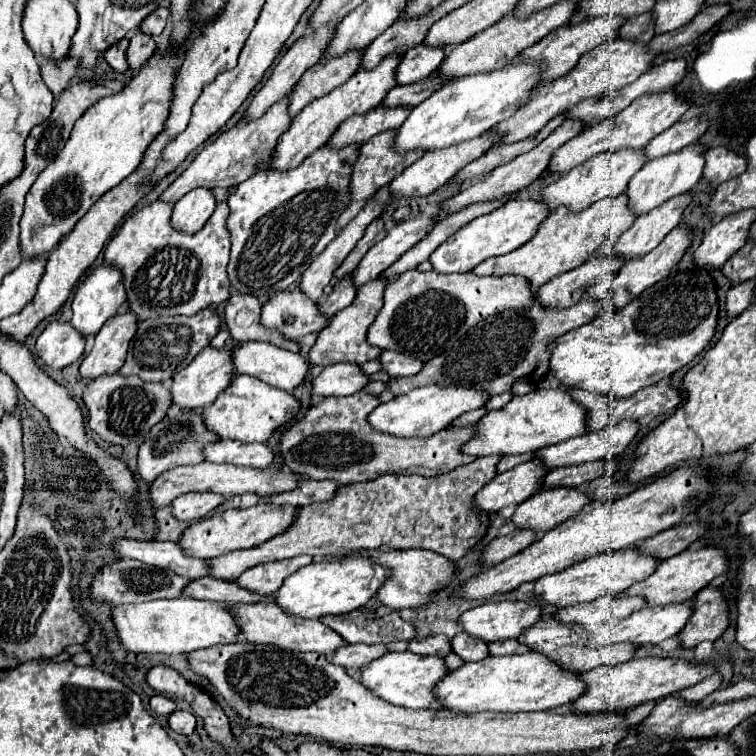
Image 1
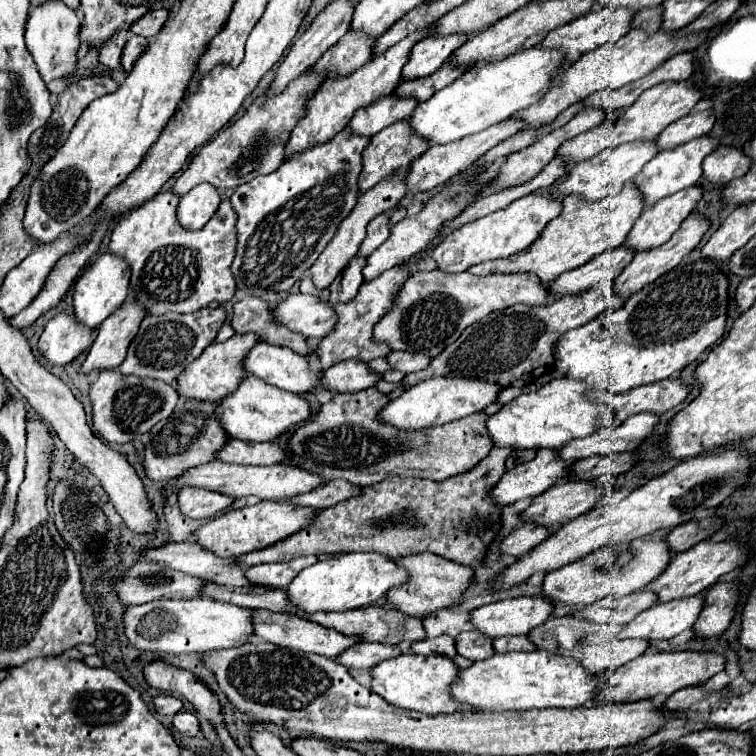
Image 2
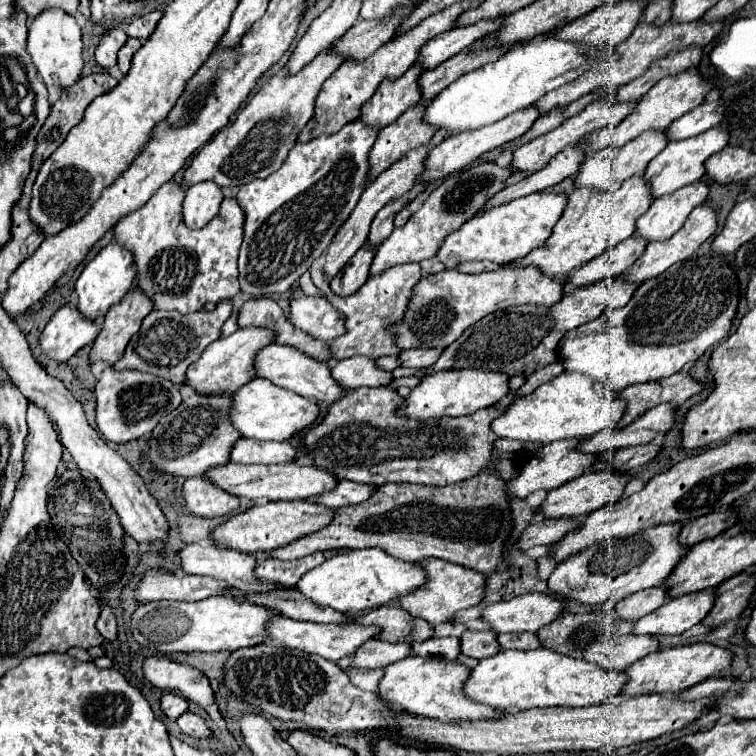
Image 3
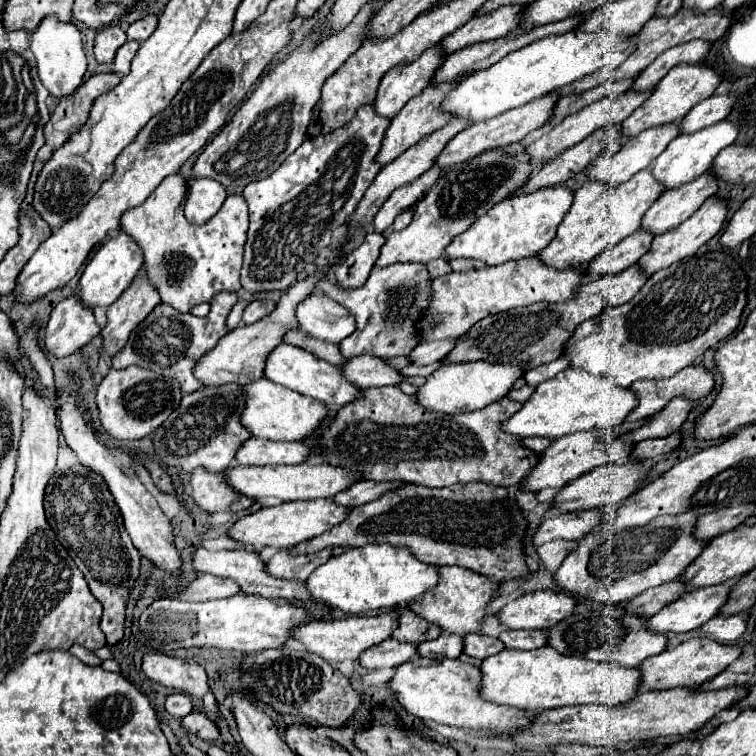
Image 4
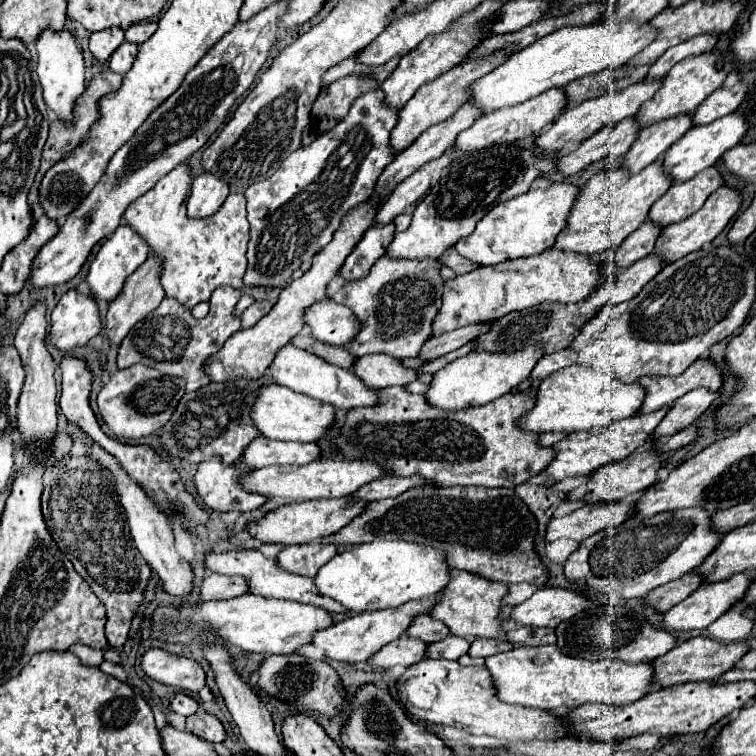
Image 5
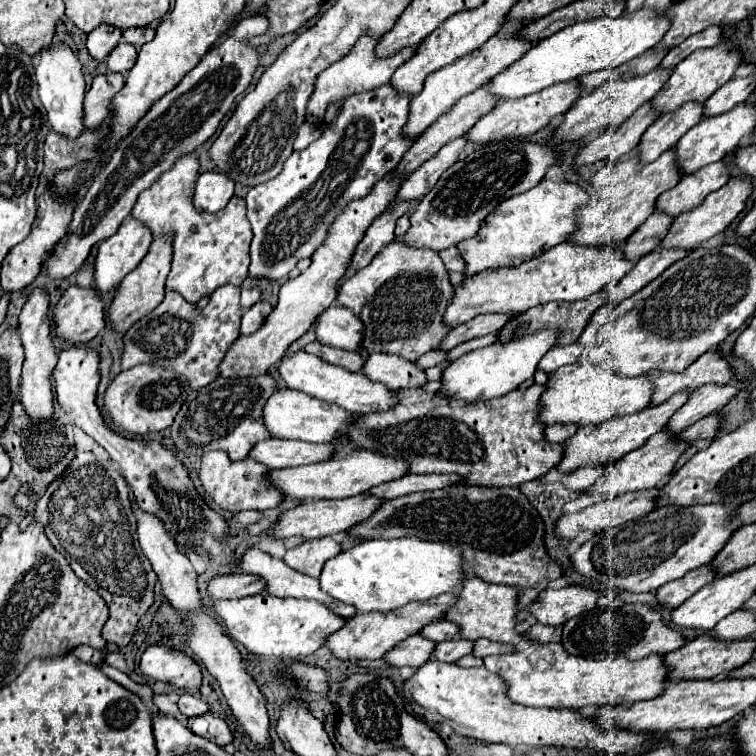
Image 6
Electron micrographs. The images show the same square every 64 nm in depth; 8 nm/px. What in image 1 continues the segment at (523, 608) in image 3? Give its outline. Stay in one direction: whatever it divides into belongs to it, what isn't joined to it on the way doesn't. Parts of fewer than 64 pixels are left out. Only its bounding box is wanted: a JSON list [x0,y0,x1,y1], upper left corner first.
[460,602,540,644]

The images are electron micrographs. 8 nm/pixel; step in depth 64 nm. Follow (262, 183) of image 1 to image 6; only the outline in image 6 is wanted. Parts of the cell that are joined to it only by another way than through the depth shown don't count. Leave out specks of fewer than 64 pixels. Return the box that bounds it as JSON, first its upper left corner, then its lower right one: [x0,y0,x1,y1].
[246,84,412,280]

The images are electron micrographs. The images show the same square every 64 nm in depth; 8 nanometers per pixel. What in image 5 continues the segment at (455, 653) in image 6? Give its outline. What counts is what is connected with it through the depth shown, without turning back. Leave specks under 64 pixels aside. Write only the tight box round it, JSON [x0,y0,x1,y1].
[426,634,468,660]

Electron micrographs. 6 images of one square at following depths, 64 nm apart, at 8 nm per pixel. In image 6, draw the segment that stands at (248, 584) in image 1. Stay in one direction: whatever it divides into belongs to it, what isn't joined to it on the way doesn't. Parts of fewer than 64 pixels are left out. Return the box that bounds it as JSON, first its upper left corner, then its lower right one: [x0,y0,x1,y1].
[284,536,342,578]

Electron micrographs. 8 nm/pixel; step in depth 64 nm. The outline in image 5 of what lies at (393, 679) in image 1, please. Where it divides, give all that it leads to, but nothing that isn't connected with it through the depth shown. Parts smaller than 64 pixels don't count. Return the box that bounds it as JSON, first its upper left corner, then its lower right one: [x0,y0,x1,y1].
[398,658,568,740]

